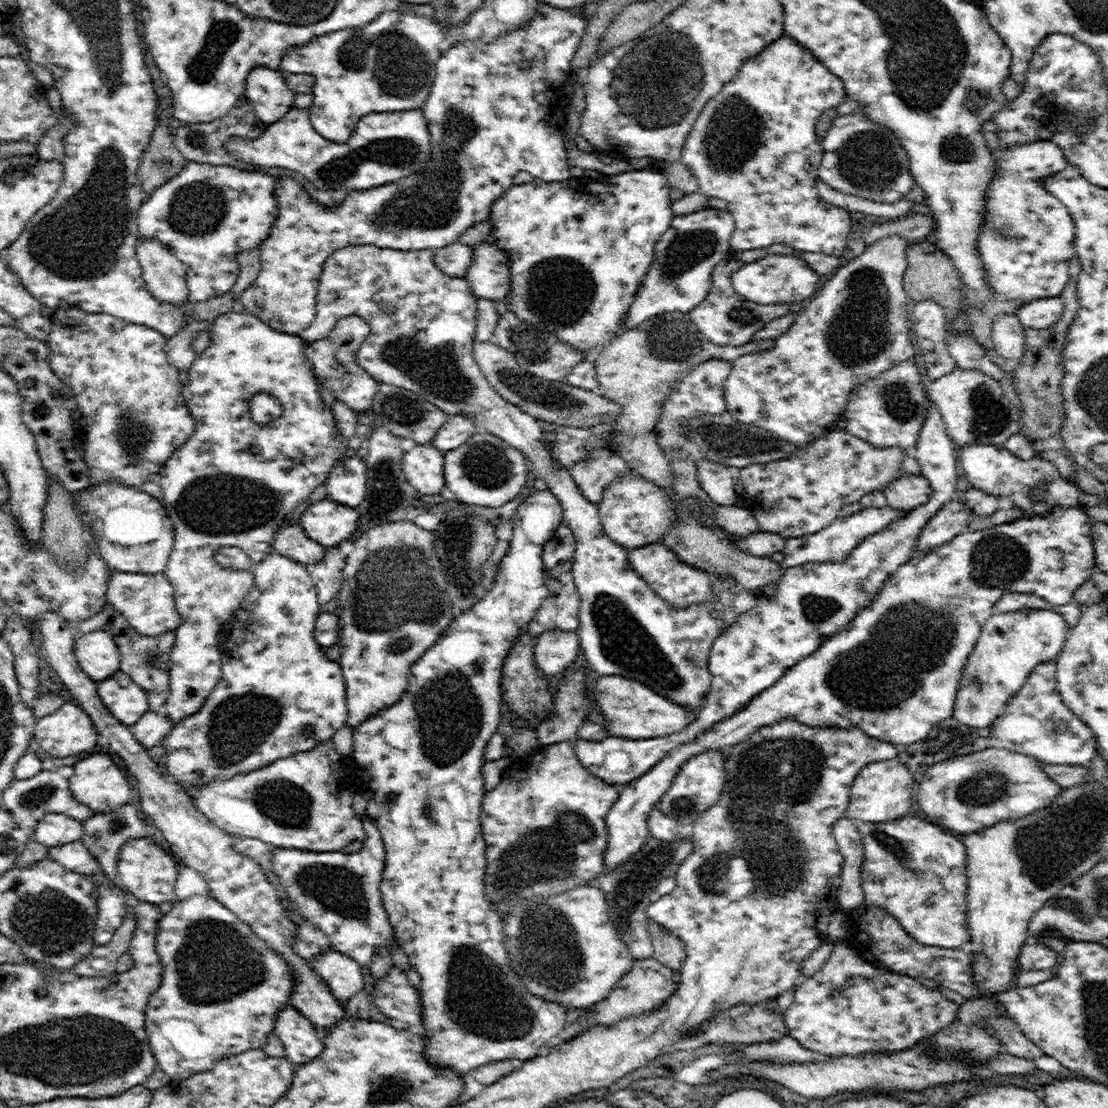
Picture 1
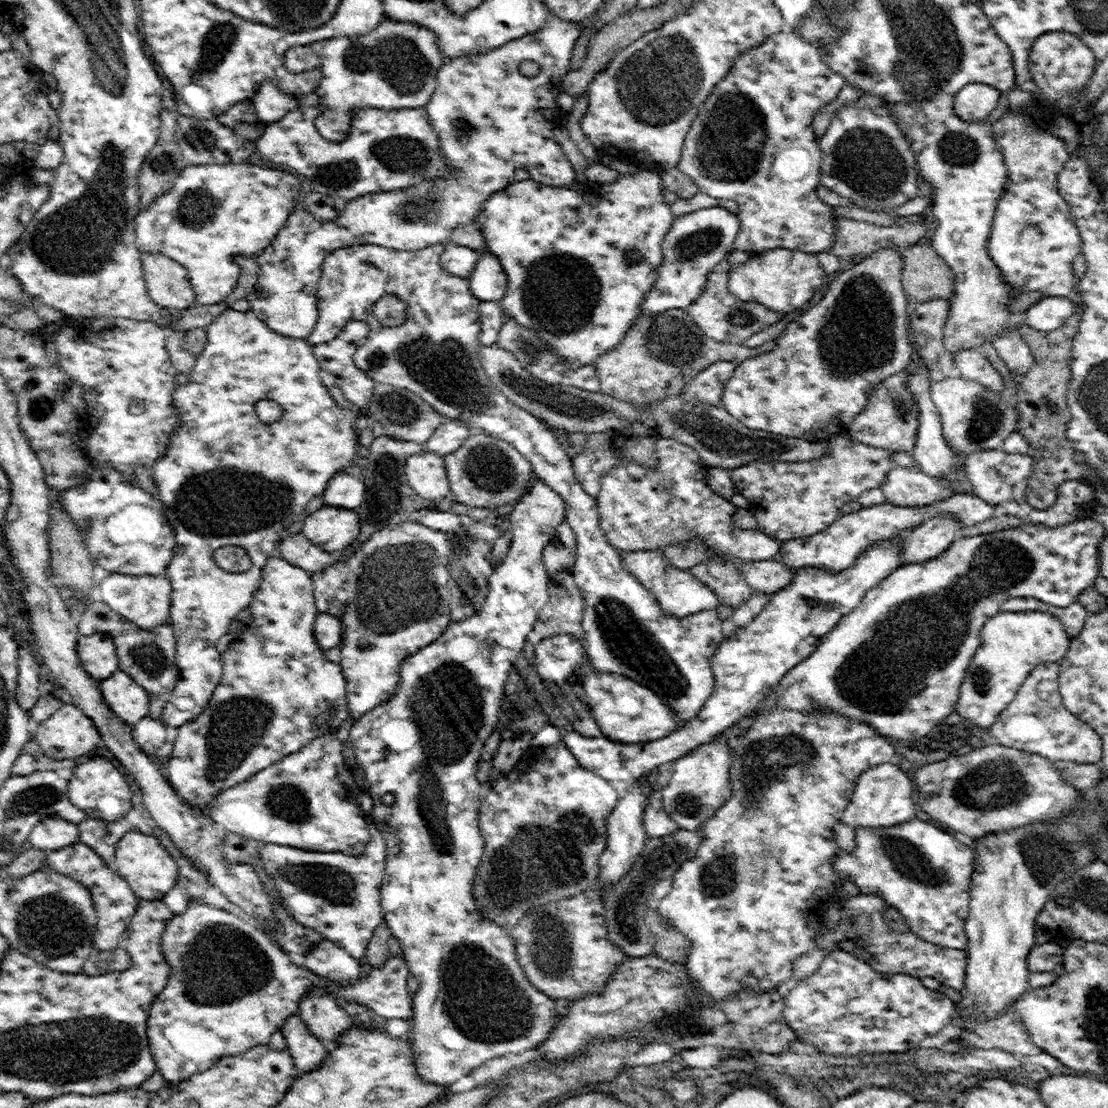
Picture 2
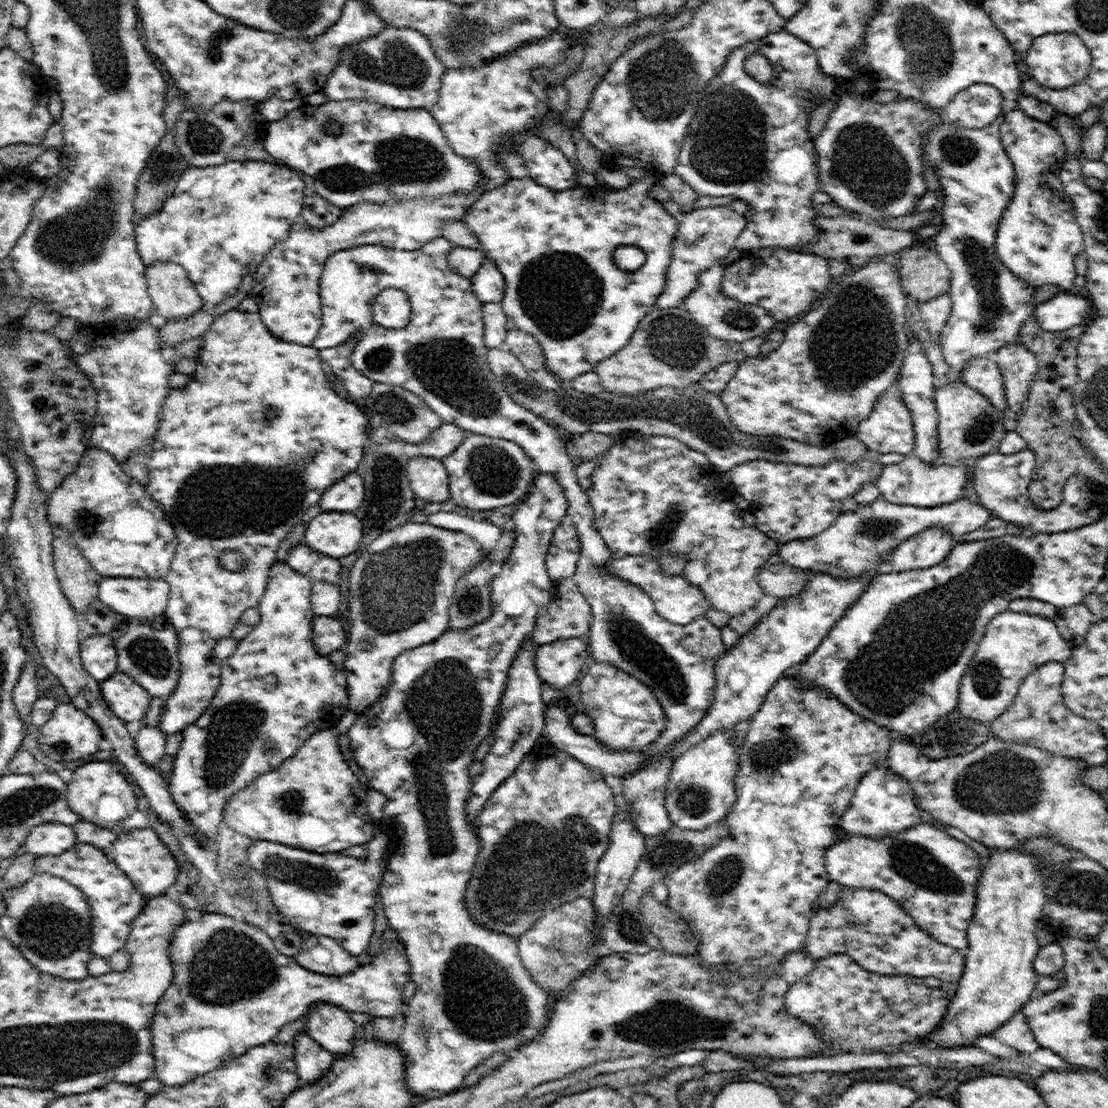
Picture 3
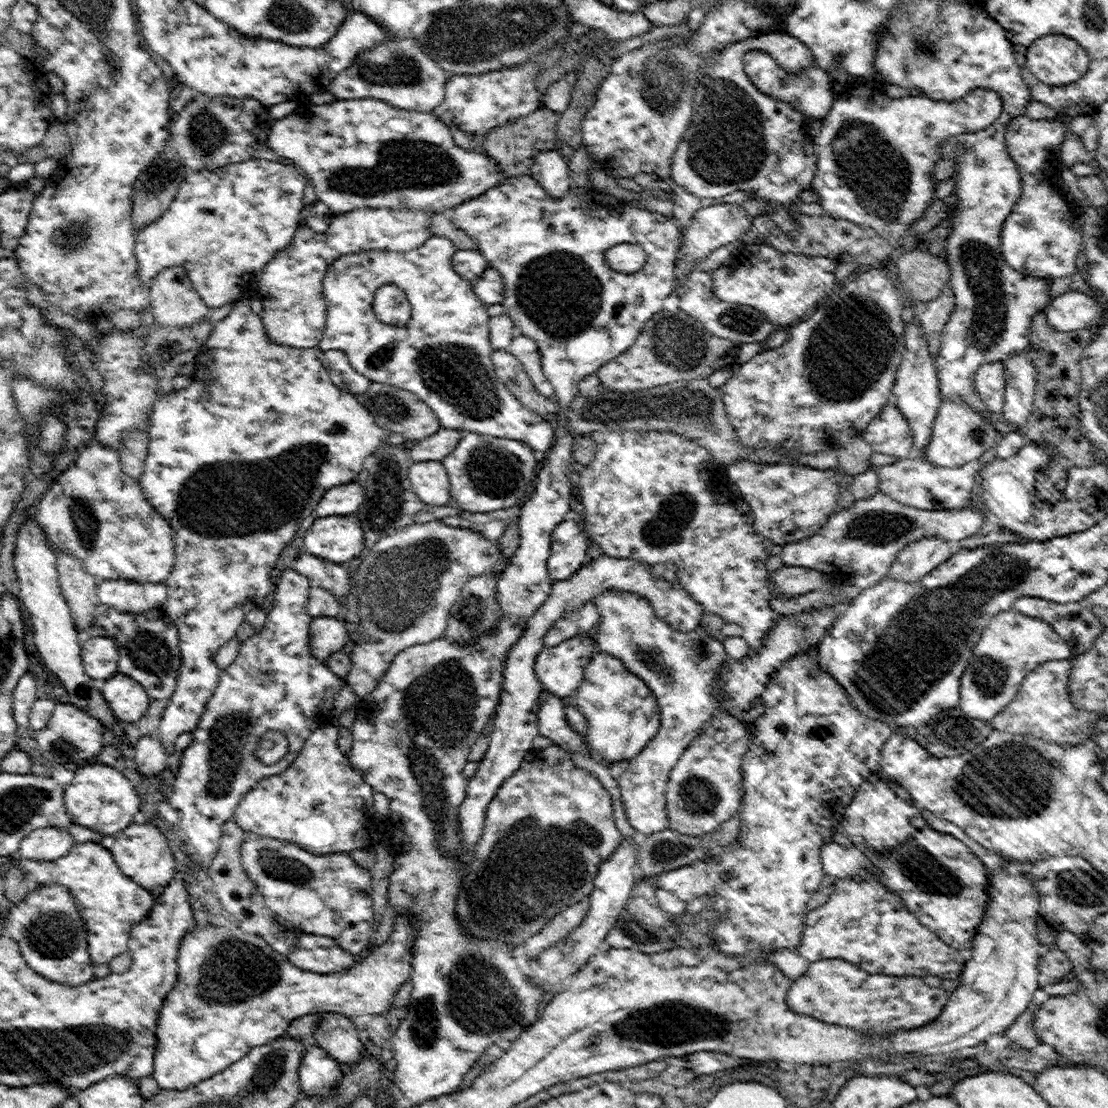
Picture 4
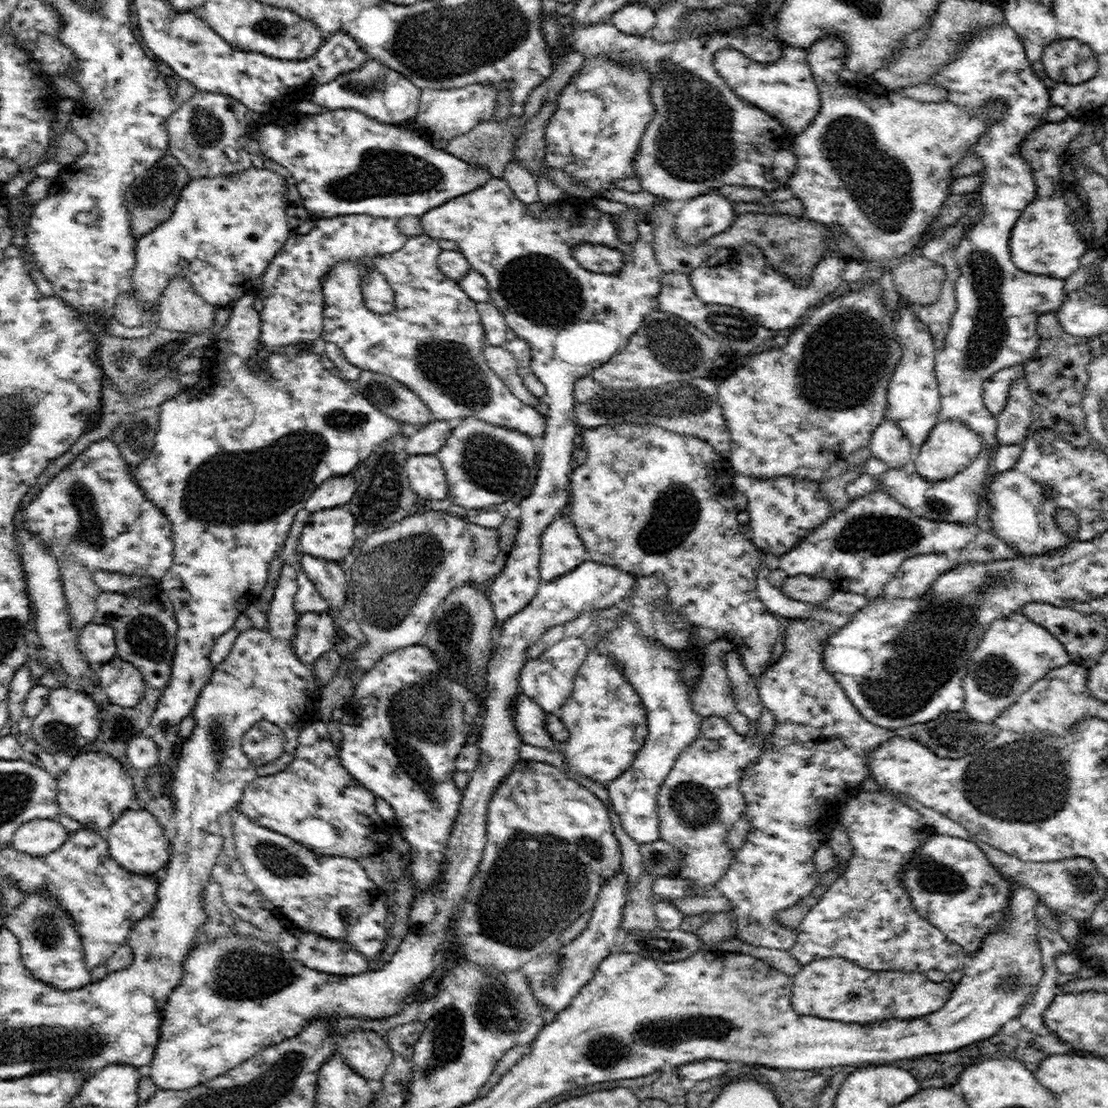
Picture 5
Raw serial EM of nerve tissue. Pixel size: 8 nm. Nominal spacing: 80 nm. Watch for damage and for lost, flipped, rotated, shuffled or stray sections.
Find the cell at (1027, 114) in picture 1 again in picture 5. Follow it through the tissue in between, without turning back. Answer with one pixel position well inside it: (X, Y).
(1070, 61)

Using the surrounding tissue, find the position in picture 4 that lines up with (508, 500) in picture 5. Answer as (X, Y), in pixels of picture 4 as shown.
(514, 504)

